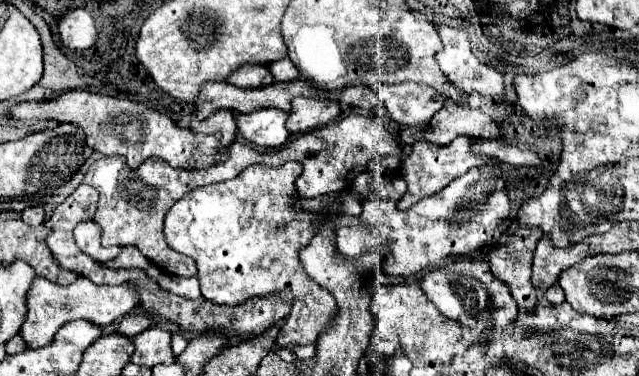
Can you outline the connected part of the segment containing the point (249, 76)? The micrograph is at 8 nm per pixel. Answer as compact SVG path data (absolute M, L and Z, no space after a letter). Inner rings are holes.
M242 66L228 78L230 84L238 88L258 88L258 86L270 86L274 82L270 70L266 66Z

